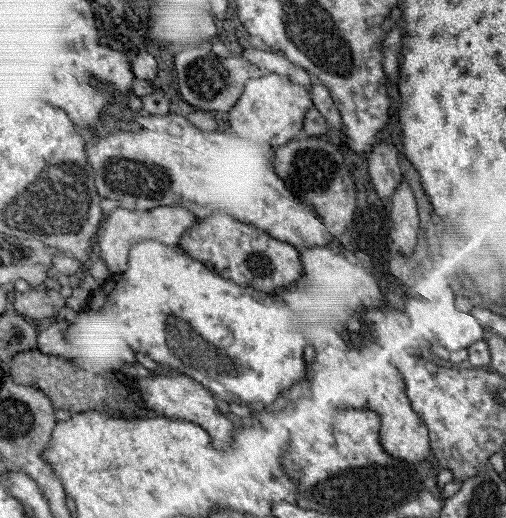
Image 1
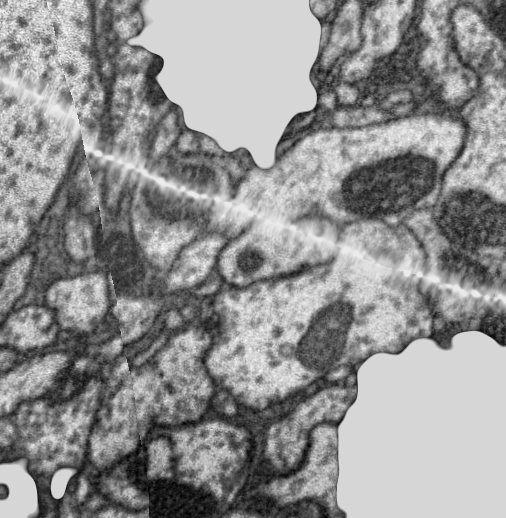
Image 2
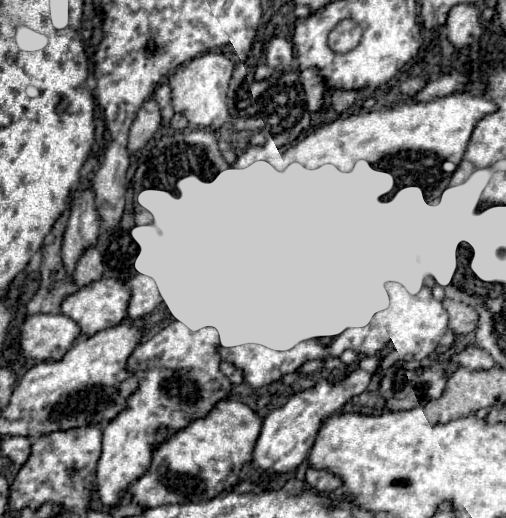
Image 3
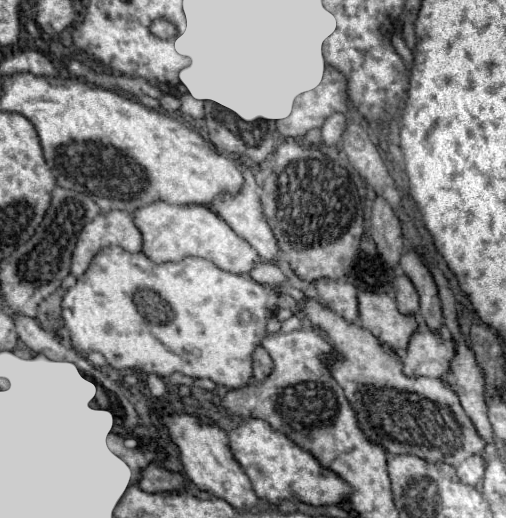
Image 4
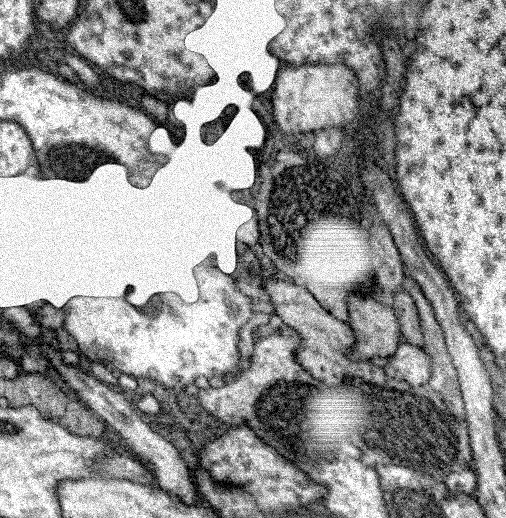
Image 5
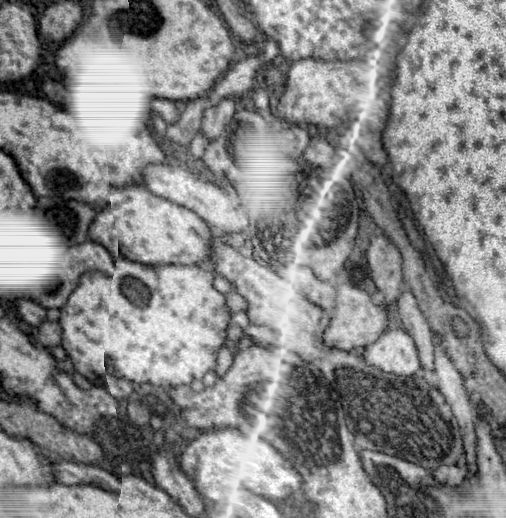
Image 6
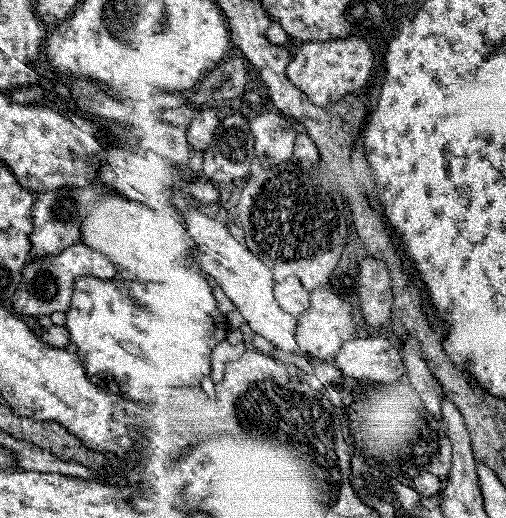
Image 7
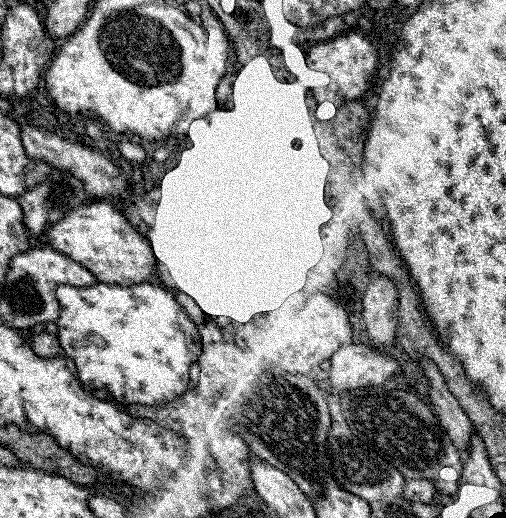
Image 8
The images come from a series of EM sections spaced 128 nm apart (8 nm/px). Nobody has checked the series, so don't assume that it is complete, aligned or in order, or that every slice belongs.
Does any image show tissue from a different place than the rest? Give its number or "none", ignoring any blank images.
none

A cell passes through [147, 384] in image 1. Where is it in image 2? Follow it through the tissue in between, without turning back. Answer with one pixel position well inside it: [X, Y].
[285, 442]

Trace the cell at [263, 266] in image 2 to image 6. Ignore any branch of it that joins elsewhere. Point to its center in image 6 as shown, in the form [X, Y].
[149, 231]

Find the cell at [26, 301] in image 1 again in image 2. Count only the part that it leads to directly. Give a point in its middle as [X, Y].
[453, 308]

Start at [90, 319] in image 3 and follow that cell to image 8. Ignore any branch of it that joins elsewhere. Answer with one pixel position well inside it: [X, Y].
[296, 342]

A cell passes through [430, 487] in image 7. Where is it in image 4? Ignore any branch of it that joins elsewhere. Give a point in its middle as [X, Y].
[471, 472]

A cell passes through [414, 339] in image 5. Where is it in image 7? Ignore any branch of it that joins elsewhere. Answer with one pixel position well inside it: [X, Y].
[421, 381]

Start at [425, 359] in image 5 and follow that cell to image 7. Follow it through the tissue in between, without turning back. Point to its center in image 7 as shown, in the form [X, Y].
[374, 359]

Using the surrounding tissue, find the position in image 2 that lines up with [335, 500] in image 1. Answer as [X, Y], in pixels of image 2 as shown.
[182, 509]

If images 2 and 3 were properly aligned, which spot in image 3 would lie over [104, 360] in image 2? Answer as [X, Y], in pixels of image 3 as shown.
[106, 365]

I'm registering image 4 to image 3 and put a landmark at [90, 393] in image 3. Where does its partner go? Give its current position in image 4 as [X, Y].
[409, 403]

